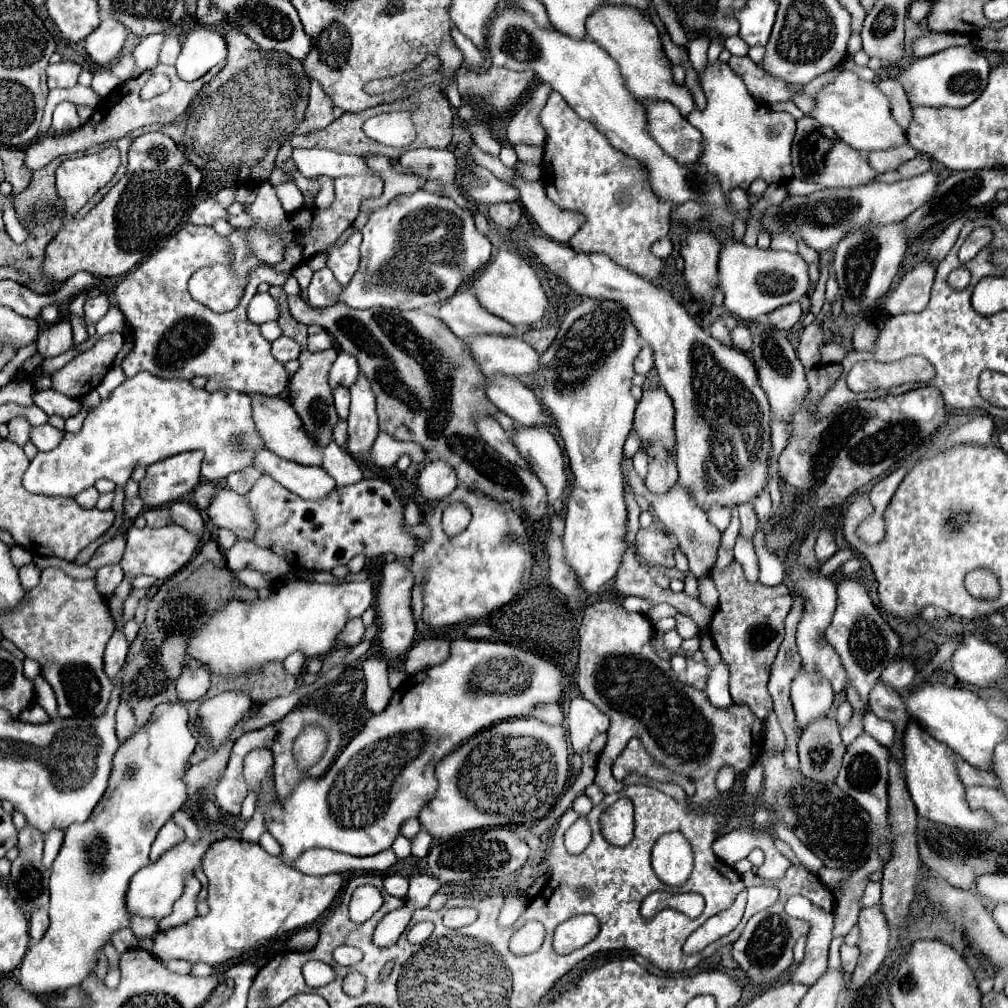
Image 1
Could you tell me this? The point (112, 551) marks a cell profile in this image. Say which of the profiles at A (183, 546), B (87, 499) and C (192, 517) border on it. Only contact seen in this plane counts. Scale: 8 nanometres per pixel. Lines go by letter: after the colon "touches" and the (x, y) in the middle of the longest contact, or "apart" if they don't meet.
A: touches (125, 546)
B: apart
C: apart

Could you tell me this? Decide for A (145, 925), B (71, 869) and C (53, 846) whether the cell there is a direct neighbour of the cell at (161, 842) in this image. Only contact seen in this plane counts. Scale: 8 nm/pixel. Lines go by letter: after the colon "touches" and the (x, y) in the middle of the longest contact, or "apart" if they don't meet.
A: apart
B: touches (154, 840)
C: apart

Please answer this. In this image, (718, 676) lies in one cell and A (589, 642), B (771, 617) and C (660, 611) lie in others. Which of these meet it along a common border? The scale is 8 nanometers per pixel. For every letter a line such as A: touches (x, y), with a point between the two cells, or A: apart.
A: touches (715, 705)
B: touches (728, 679)
C: apart

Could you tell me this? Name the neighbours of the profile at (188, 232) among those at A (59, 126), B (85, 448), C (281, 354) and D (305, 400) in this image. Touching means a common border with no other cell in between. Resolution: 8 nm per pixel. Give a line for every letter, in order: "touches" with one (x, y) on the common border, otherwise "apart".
A: apart
B: touches (158, 376)
C: touches (274, 356)
D: touches (288, 384)

